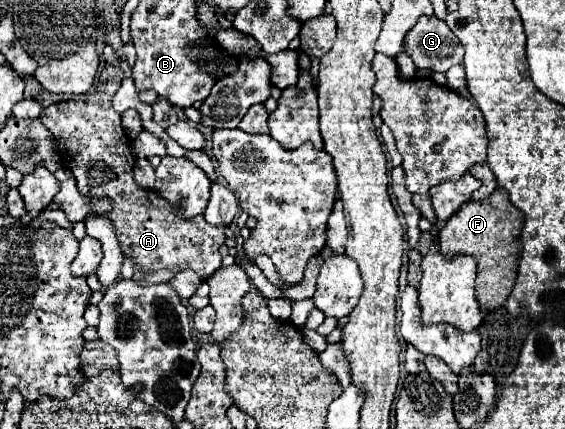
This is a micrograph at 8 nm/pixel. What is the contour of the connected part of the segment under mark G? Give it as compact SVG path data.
M422 16L408 32L404 52L412 56L416 68L446 72L454 64L462 62L464 46L454 38L444 20L436 16Z

